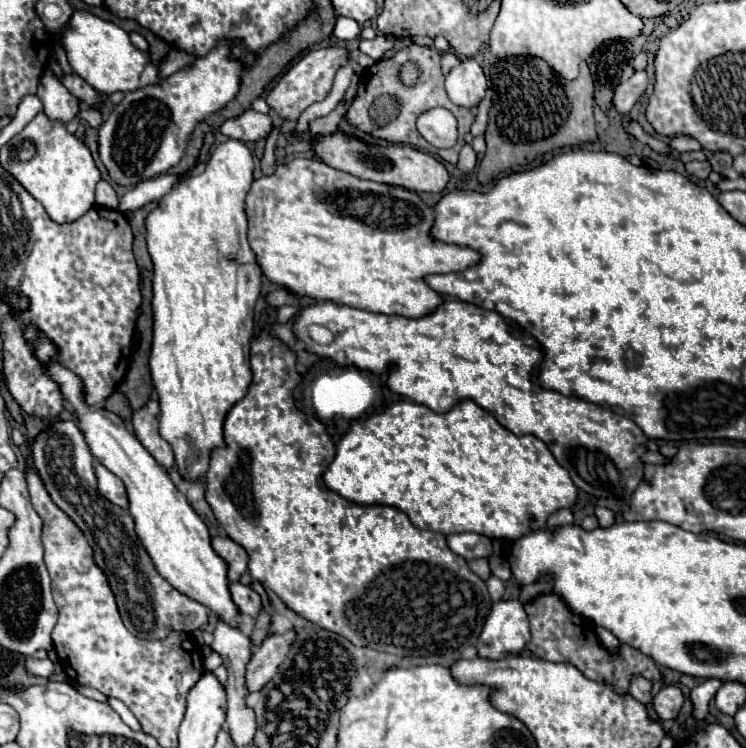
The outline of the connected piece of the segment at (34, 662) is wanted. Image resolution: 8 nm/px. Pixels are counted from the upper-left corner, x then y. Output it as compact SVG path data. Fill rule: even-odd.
M27 657L25 659L25 671L29 675L37 675L37 677L51 677L53 675L53 663L49 659L35 659L35 657Z

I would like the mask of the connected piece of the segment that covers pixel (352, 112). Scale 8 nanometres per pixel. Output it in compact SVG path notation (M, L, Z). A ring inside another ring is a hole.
M411 45L411 47L405 47L401 51L397 51L391 59L381 59L377 61L373 67L369 67L367 71L361 73L361 81L359 81L359 89L357 89L357 97L353 99L353 103L349 105L349 111L347 111L347 119L351 125L357 125L361 131L365 133L371 133L373 137L381 137L381 139L387 139L391 143L403 143L407 145L409 141L413 143L413 147L419 147L419 149L429 149L431 153L439 155L443 161L455 165L457 163L457 155L463 147L463 135L469 131L475 115L471 109L463 109L463 107L457 107L455 103L451 103L451 99L447 97L445 93L445 87L443 87L443 73L439 69L439 51L437 49L431 49L431 47L419 47L419 45ZM413 61L419 69L419 83L413 85L413 87L407 87L405 83L401 83L401 77L399 77L399 71L401 71L401 65L403 63L409 63ZM433 107L445 107L449 109L457 121L459 121L459 143L453 147L453 149L433 149L431 145L427 145L427 141L419 135L417 127L415 127L415 121L421 113L433 109Z

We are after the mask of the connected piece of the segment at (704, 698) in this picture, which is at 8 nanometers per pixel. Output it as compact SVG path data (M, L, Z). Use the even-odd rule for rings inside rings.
M705 679L701 685L697 685L693 691L691 691L691 701L695 705L695 719L697 721L703 721L707 717L707 705L711 701L711 697L717 693L717 689L723 685L721 679Z

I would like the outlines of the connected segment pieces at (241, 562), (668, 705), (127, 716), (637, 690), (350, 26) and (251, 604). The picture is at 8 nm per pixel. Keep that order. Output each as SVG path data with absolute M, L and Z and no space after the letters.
M215 537L211 541L215 553L225 559L227 563L227 577L229 581L237 581L245 571L247 571L247 553L241 545L237 545L235 541L231 541L229 537Z
M667 685L663 687L655 697L653 697L653 707L659 715L659 721L669 721L669 719L675 719L681 705L683 705L685 697L681 693L681 689L673 687L673 685Z
M109 697L109 705L119 713L119 717L133 729L133 731L139 731L141 729L141 725L139 725L139 721L137 721L137 717L119 701L119 699L115 699L115 697Z
M635 675L631 679L631 685L629 685L629 693L641 701L641 703L651 703L651 681L645 679L643 675Z
M337 17L337 23L335 23L335 29L333 29L333 35L337 39L343 39L343 41L349 41L349 39L357 39L361 33L361 27L355 19L349 19L349 17Z
M229 583L229 591L231 591L231 599L237 605L241 615L257 617L259 609L261 609L261 599L251 587L247 587L243 583Z

